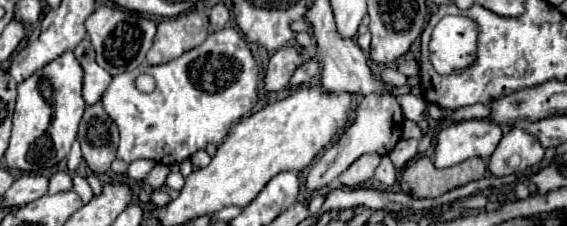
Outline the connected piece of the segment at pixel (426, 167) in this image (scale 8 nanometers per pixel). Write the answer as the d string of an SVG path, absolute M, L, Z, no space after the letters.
M418 157L418 165L406 165L400 179L400 189L414 199L440 197L470 181L478 181L486 175L486 163L478 157L438 171L428 157Z

